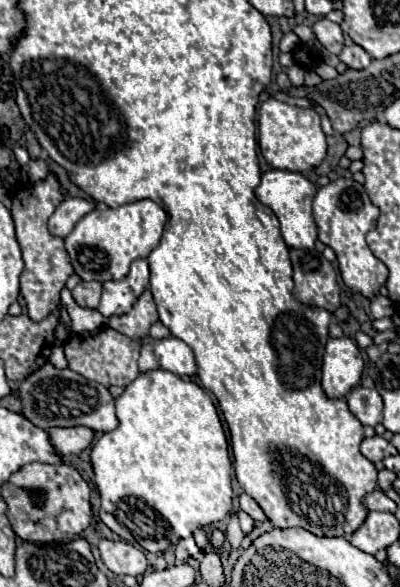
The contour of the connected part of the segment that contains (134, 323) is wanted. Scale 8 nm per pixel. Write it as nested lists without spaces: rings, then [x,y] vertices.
[[[146,288],[142,292],[142,296],[134,302],[132,310],[126,312],[126,314],[116,314],[116,316],[110,316],[110,322],[108,326],[126,334],[126,336],[132,336],[132,338],[144,338],[150,330],[150,326],[158,320],[158,312],[156,312],[156,304],[154,304],[154,298],[150,294],[150,290]]]

